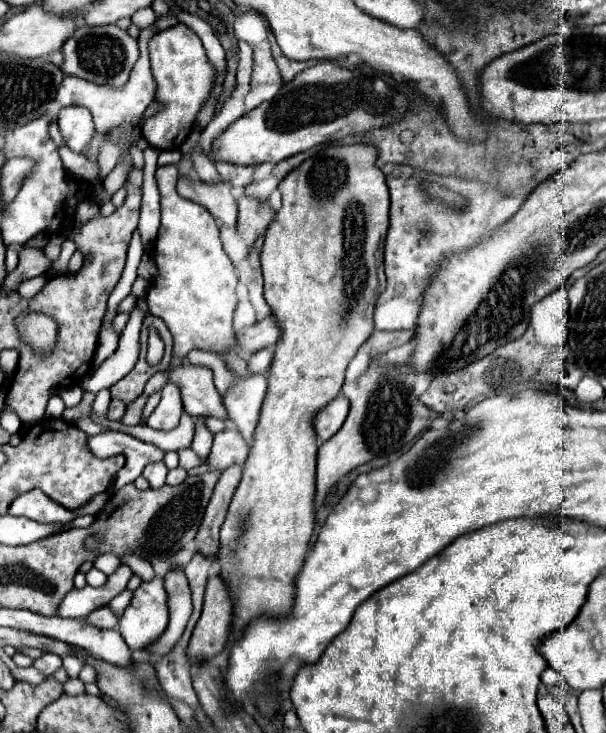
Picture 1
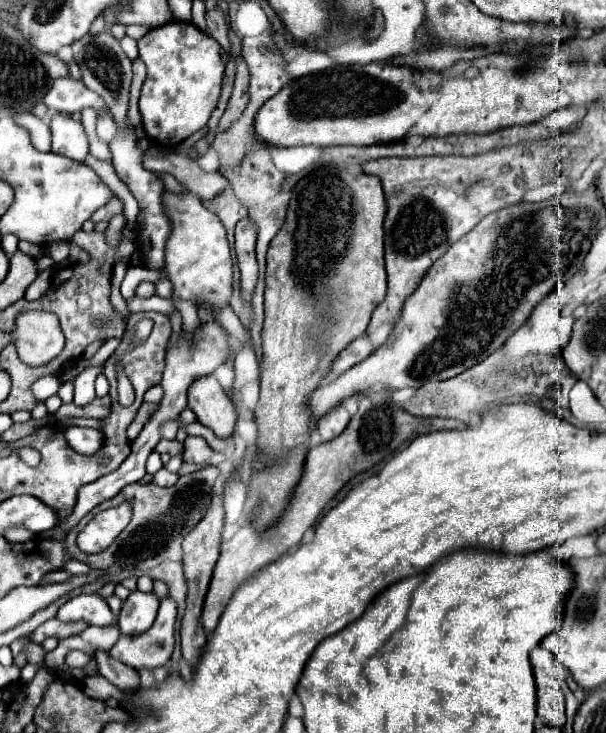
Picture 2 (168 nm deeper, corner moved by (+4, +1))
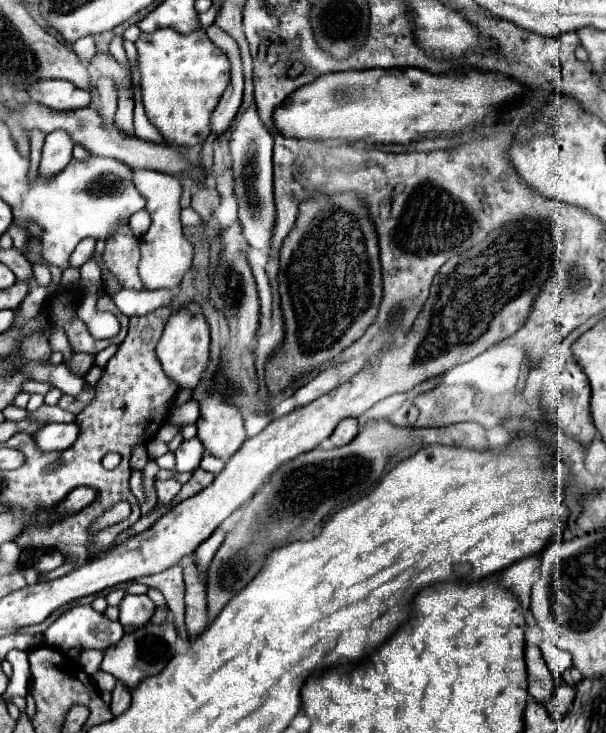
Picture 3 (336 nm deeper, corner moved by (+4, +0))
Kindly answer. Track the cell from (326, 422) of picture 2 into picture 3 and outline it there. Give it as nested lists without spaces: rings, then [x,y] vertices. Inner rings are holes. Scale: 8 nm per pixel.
[[[346,418],[336,426],[336,430],[330,436],[330,442],[332,442],[332,446],[344,446],[344,444],[352,442],[356,438],[356,434],[358,434],[356,418]]]

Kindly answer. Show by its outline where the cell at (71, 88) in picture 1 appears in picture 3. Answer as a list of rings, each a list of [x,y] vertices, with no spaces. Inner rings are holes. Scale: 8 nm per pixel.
[[[38,80],[36,84],[28,86],[28,94],[34,102],[56,110],[76,110],[84,108],[92,102],[90,92],[80,90],[78,86],[70,84],[68,80]]]

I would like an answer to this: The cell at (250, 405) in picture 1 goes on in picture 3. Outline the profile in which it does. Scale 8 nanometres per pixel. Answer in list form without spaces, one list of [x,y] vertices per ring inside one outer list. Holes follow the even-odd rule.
[[[216,530],[208,540],[204,540],[204,542],[196,548],[194,558],[196,558],[196,568],[200,570],[200,576],[204,576],[204,574],[206,574],[208,564],[210,564],[212,556],[216,554],[216,550],[220,548],[220,544],[222,544],[222,540],[224,540],[224,536],[226,536],[226,532],[224,532],[224,530]]]

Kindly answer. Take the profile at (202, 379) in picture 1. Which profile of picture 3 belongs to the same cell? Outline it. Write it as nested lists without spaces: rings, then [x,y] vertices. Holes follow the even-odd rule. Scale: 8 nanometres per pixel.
[[[218,394],[200,402],[200,418],[196,424],[206,452],[222,460],[228,460],[234,452],[238,452],[246,440],[242,414]]]

